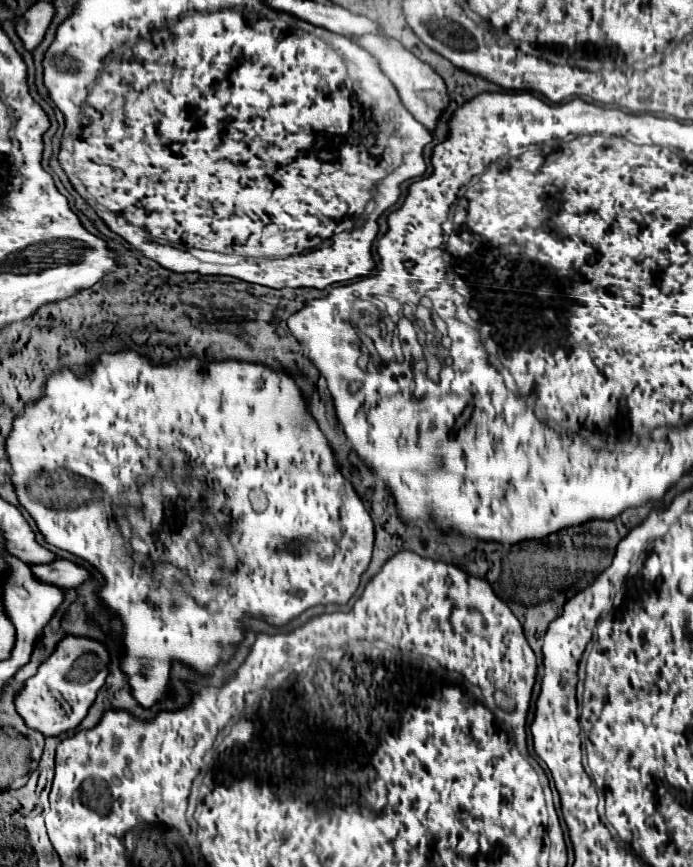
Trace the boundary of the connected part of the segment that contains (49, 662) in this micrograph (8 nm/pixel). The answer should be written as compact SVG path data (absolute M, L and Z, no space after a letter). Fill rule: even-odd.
M65 636L53 650L53 654L39 666L37 674L29 678L15 694L15 710L23 718L25 726L41 732L43 736L59 736L79 726L87 716L99 688L107 678L109 654L107 648L91 638Z

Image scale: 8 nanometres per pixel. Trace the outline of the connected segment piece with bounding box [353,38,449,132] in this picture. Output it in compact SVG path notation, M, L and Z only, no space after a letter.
M353 38L359 46L363 46L367 52L371 52L381 68L385 70L385 74L389 76L389 80L395 84L405 108L429 130L433 132L437 128L437 122L441 118L441 114L447 110L449 106L449 96L447 96L447 86L443 82L443 78L425 62L421 62L417 56L413 56L409 50L405 50L401 46L401 42L393 40L393 38Z

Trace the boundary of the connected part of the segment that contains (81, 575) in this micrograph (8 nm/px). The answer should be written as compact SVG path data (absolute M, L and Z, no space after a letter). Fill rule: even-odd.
M53 560L49 564L39 564L39 566L29 566L31 568L31 574L41 580L41 582L47 582L47 584L53 584L57 588L77 588L81 586L87 578L89 578L89 572L73 562L67 562L67 560Z

